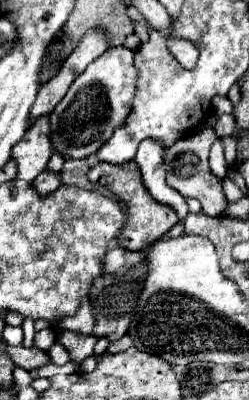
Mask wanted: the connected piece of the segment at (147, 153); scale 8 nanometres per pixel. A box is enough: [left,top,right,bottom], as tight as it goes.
[134,138,188,220]

